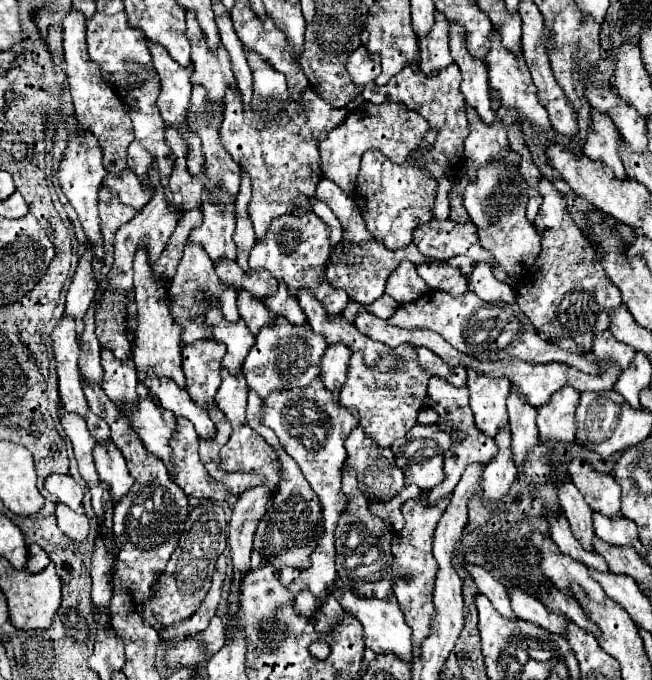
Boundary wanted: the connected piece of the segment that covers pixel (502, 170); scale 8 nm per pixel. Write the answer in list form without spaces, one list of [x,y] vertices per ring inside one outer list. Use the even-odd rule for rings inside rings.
[[[489,161],[483,165],[465,189],[465,209],[471,221],[479,229],[481,245],[491,251],[499,267],[495,267],[495,277],[505,281],[508,273],[530,273],[535,259],[541,253],[541,235],[537,227],[525,217],[527,209],[527,183],[523,181],[519,167],[509,161]]]

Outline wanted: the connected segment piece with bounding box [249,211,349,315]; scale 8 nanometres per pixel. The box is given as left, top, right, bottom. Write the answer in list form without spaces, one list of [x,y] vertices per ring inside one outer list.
[[[313,211],[301,217],[281,215],[271,223],[267,233],[261,239],[257,239],[257,243],[253,245],[251,255],[249,255],[249,267],[267,269],[269,273],[273,273],[277,281],[285,281],[291,293],[297,293],[299,289],[313,291],[315,297],[325,303],[327,313],[337,315],[347,307],[349,297],[347,293],[343,293],[343,289],[331,287],[329,281],[325,279],[325,267],[327,267],[329,253],[331,253],[329,229]]]

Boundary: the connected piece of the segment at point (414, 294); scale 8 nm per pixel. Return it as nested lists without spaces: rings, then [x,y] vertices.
[[[401,261],[399,267],[387,279],[387,287],[385,287],[385,293],[391,295],[399,305],[419,299],[425,291],[427,291],[427,285],[417,275],[415,265],[411,261]]]

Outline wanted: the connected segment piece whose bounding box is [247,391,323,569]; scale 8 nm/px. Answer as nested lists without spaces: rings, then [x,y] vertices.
[[[249,391],[249,407],[247,407],[247,423],[251,429],[255,429],[277,453],[277,459],[281,463],[279,469],[279,487],[273,495],[273,501],[263,517],[263,521],[257,527],[255,533],[255,543],[253,547],[261,551],[263,561],[273,563],[275,567],[281,565],[291,565],[297,569],[307,569],[311,567],[311,553],[317,547],[317,541],[323,537],[323,515],[321,515],[321,503],[319,497],[315,495],[315,491],[311,489],[311,485],[307,483],[307,479],[303,477],[301,469],[295,465],[295,461],[285,453],[285,449],[279,445],[279,439],[275,437],[275,433],[265,427],[259,421],[259,413],[261,413],[261,399],[255,391]]]

